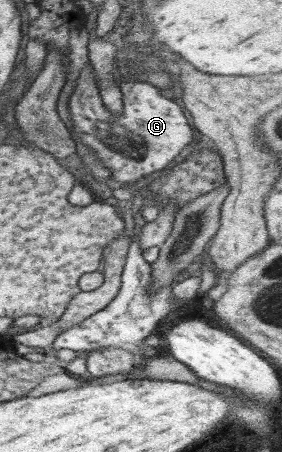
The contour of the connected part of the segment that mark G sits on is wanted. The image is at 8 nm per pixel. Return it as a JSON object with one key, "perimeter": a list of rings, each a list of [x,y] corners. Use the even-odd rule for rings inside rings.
{"perimeter":[[[87,65],[81,70],[68,101],[70,118],[80,141],[109,168],[113,179],[127,187],[148,175],[152,176],[154,172],[166,171],[194,137],[182,107],[170,95],[164,97],[158,93],[156,86],[143,78],[136,82],[122,80],[119,87],[123,93],[123,110],[117,114],[110,113],[93,75],[93,67]]]}

